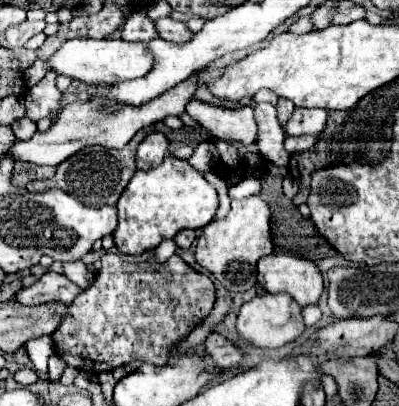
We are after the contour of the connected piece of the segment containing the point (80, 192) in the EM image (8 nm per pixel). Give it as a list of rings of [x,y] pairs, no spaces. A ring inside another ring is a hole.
[[[154,125],[139,130],[132,141],[122,147],[122,149],[104,149],[100,145],[92,145],[86,147],[82,151],[78,151],[76,155],[68,157],[64,163],[58,165],[56,175],[52,179],[42,179],[42,181],[32,181],[28,183],[28,191],[44,191],[44,189],[62,189],[66,193],[72,193],[74,197],[78,197],[82,203],[92,205],[92,207],[100,207],[100,205],[116,205],[118,197],[122,195],[124,187],[128,185],[128,181],[132,179],[132,175],[136,173],[136,147],[140,144],[146,135],[154,131]]]

